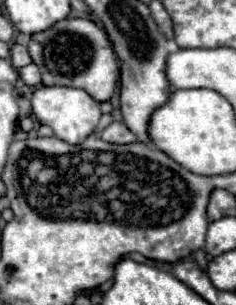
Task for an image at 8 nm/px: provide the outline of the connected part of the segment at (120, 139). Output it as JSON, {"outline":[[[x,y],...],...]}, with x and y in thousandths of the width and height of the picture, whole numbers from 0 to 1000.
{"outline":[[[483,397],[475,410],[458,410],[432,430],[432,456],[458,462],[458,469],[492,469],[492,475],[534,475],[534,469],[568,469],[576,462],[568,436],[551,436],[551,423],[534,423],[534,410],[500,403],[500,397]]]}

